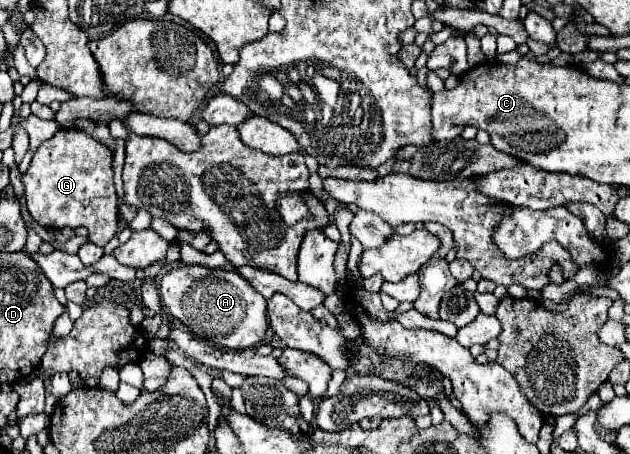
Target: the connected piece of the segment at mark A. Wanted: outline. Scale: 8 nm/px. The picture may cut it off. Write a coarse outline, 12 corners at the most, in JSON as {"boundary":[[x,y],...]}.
{"boundary":[[176,266],[162,304],[228,350],[264,340],[266,300],[236,272]]}

